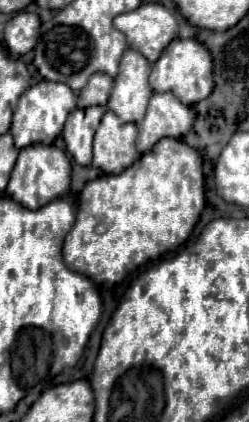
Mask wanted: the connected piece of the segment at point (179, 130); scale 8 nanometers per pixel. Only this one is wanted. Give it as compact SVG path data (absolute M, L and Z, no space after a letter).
M172 92L154 94L144 120L138 124L138 152L150 152L150 148L164 136L182 138L192 128L195 118L194 108L184 106Z

